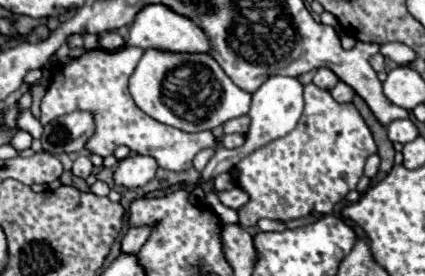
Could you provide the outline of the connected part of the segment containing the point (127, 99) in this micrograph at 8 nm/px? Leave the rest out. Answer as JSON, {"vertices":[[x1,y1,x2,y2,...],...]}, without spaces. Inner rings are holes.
{"vertices":[[122,48,118,52,92,50,82,54,68,66,58,68,54,74,46,96,42,100,42,116,40,122,48,124,58,116,64,116,74,110,90,110,96,120,96,134,86,142,86,148,98,156,110,156,116,146,128,146,132,152,148,154,156,158,158,166,170,172,186,172,192,168,194,156,204,148,218,148,212,132,196,132,188,134,178,128,160,124,152,120,148,114,140,112,136,104,132,104,132,96,128,92,128,76,136,70,142,48]]}

